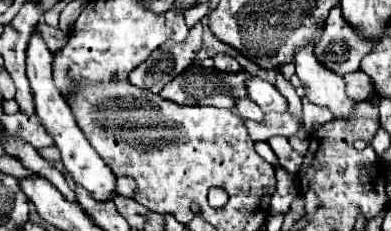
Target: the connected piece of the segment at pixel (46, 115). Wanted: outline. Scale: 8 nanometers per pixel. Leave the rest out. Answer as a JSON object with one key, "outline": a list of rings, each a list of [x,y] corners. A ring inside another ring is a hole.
{"outline":[[[38,30],[32,32],[30,36],[30,44],[28,44],[28,50],[26,50],[26,74],[28,74],[28,80],[30,80],[30,86],[32,86],[32,92],[34,92],[34,104],[36,104],[36,114],[40,116],[40,120],[44,122],[46,130],[54,136],[56,140],[56,146],[62,154],[62,164],[66,168],[66,172],[72,176],[72,180],[90,190],[92,196],[96,200],[112,200],[116,196],[116,176],[112,174],[112,170],[104,164],[104,160],[94,152],[94,148],[90,146],[90,142],[86,140],[86,136],[82,134],[82,130],[78,128],[76,120],[74,120],[74,114],[70,110],[70,106],[66,104],[66,100],[62,98],[62,94],[58,92],[58,88],[54,86],[54,80],[52,80],[52,60],[54,60],[54,54],[50,52],[50,48],[46,46],[46,42],[42,40],[42,36],[38,34]]]}

